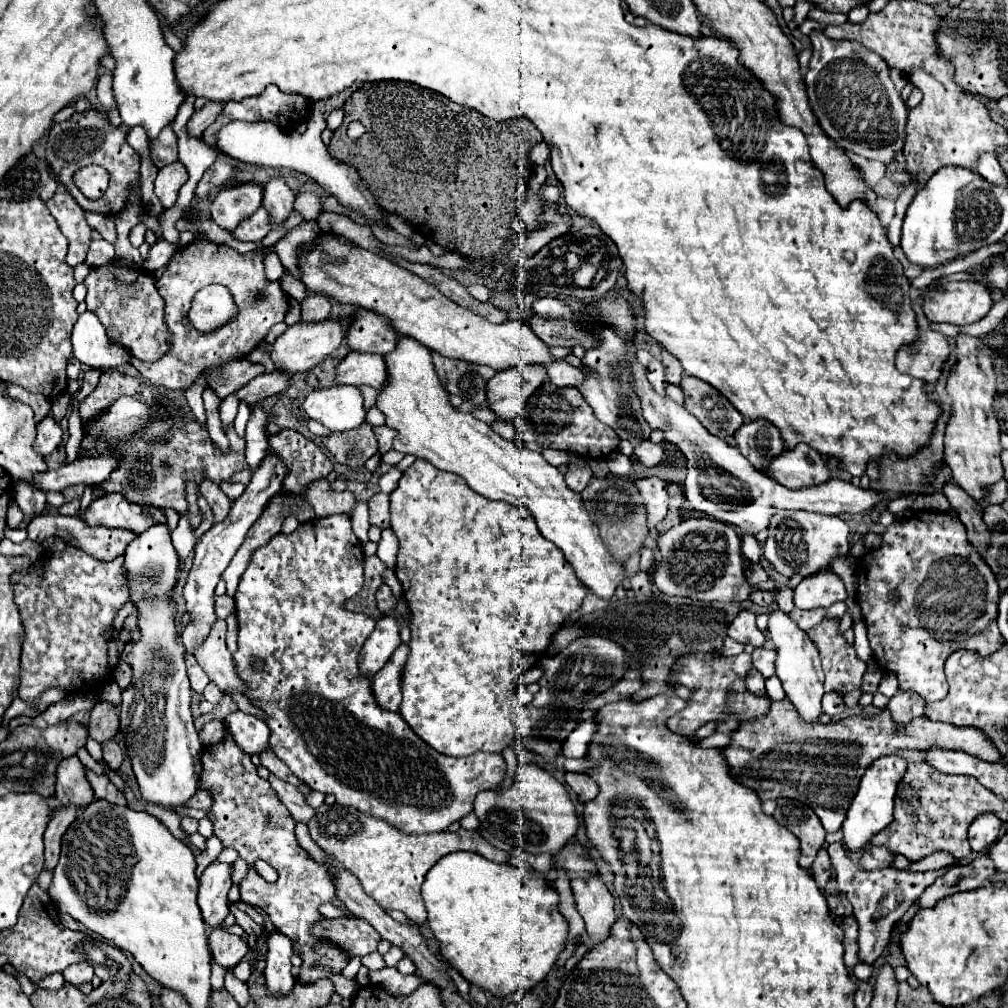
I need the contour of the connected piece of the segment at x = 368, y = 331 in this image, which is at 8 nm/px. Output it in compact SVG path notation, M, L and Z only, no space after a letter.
M355 309L349 317L345 341L351 351L359 353L379 353L385 355L395 349L397 333L385 317L379 317L365 309Z

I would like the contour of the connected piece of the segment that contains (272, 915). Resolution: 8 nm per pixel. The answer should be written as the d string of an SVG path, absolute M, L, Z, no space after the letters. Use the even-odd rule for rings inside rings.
M229 733L221 743L203 749L201 763L203 771L199 787L205 787L213 795L213 805L207 817L215 825L215 835L225 847L237 849L239 857L249 863L249 875L241 883L241 901L267 913L275 929L279 929L293 941L293 951L303 959L297 977L301 985L339 975L349 961L349 953L345 953L337 943L329 941L327 937L313 935L313 929L327 919L319 913L319 905L333 903L337 899L335 883L331 881L327 869L315 863L305 853L305 849L299 847L293 833L295 819L279 801L269 781L257 775L249 753L241 753ZM267 815L271 817L269 823L265 821ZM257 859L263 859L277 869L279 879L275 883L267 883L261 875L257 875L257 871L253 869L253 863Z

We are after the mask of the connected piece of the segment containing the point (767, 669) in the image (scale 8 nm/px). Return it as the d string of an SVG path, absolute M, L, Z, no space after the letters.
M757 647L753 651L753 667L757 667L763 677L773 677L775 675L775 651L767 647Z

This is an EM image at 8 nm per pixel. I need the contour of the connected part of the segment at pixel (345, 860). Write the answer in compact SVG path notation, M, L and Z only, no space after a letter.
M323 803L321 807L317 807L307 825L311 839L337 863L347 867L379 907L403 911L417 925L423 925L427 921L427 911L421 899L423 877L443 855L453 851L475 851L495 863L507 863L509 859L507 851L493 847L477 831L459 829L457 833L441 831L429 835L405 835L381 819L375 819L351 807L341 807L339 803Z

